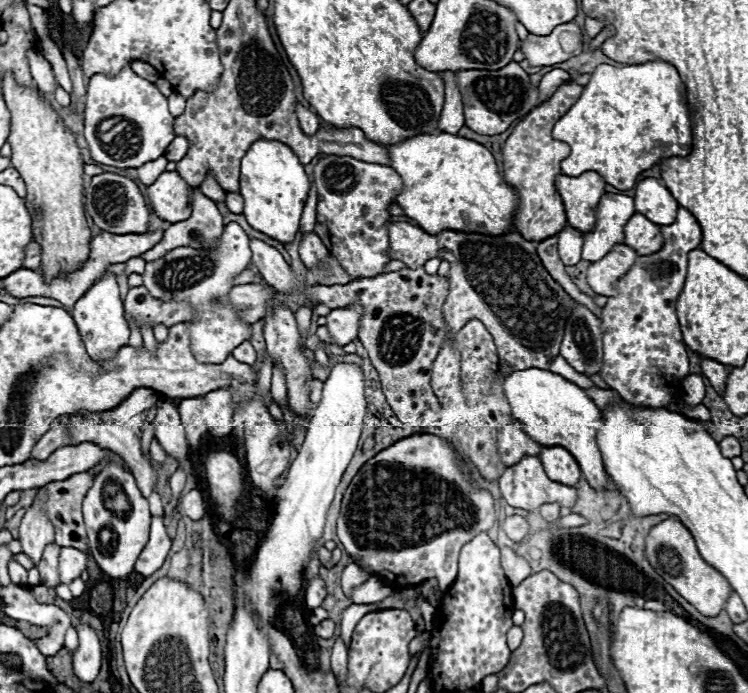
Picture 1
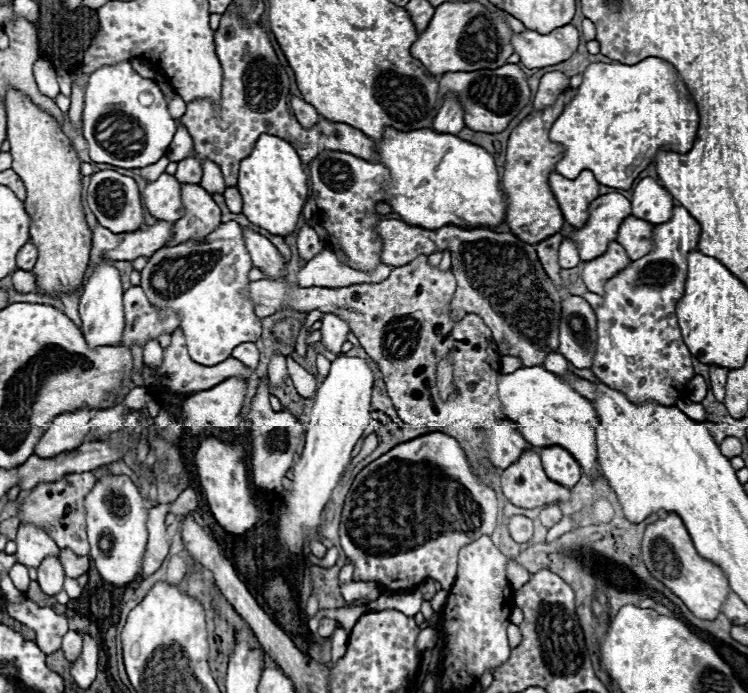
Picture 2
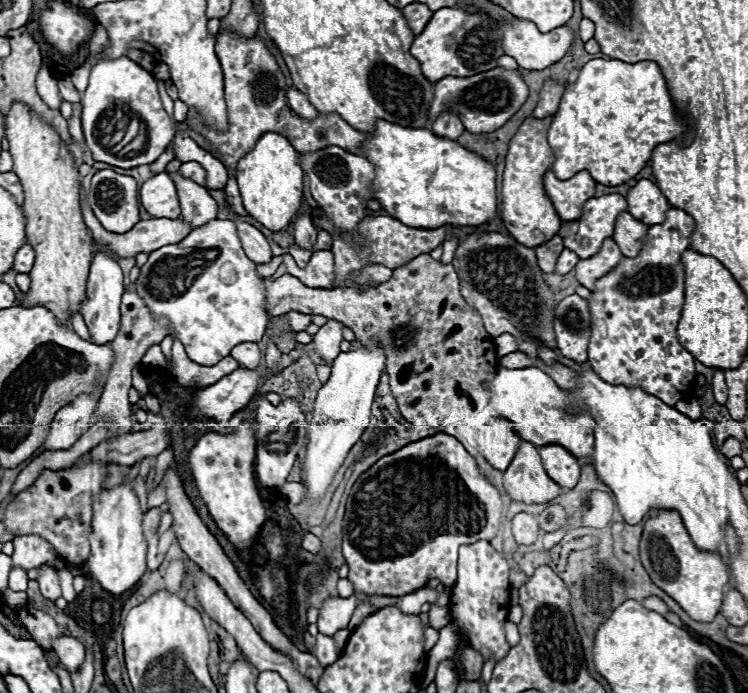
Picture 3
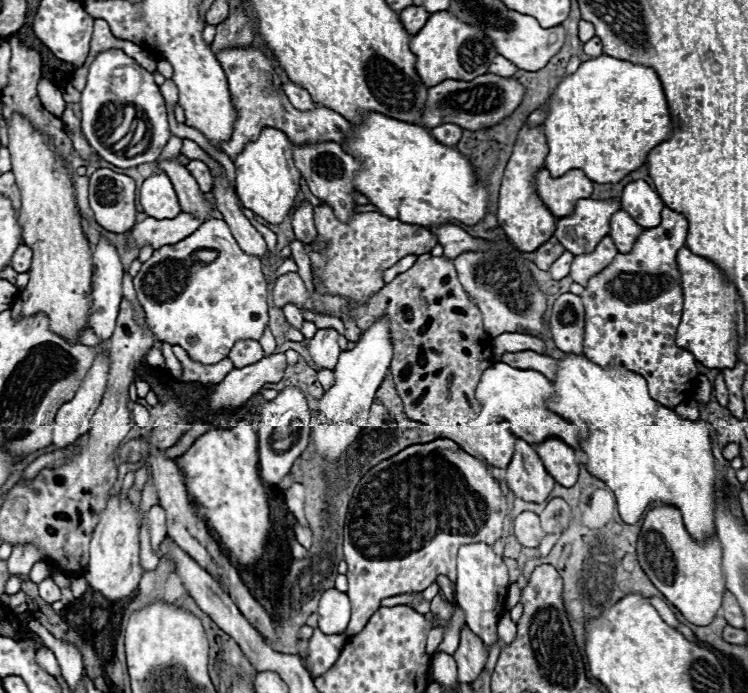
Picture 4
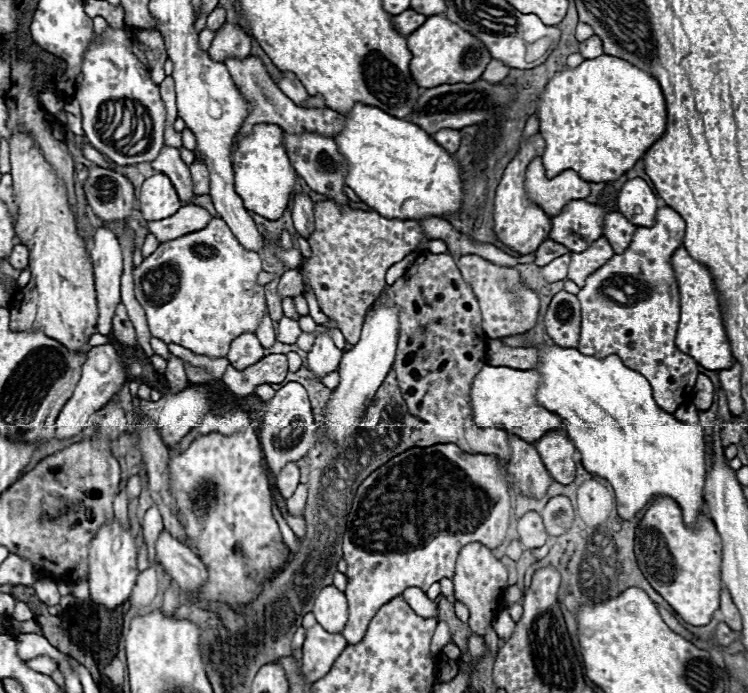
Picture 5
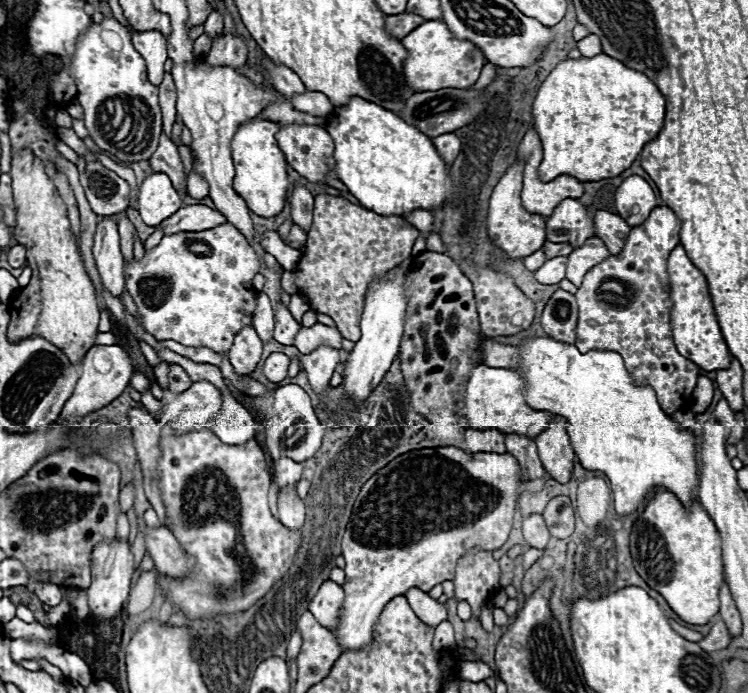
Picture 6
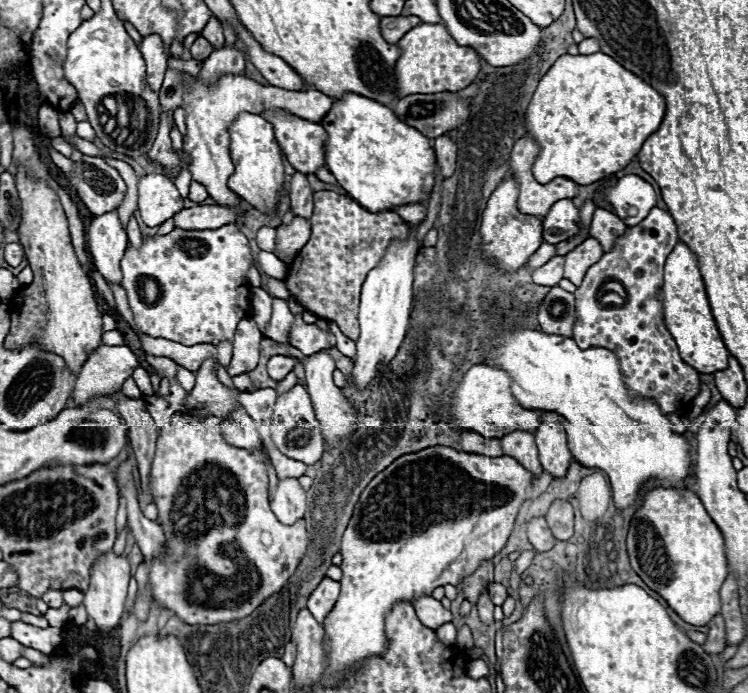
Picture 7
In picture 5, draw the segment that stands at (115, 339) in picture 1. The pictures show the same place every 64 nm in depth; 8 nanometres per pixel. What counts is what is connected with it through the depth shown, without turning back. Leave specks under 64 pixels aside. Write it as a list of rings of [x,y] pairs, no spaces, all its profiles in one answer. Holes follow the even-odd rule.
[[[102,226],[94,234],[94,248],[90,250],[96,276],[98,294],[98,324],[100,334],[112,332],[114,308],[120,302],[120,276],[122,276],[122,252],[118,238],[110,226]]]

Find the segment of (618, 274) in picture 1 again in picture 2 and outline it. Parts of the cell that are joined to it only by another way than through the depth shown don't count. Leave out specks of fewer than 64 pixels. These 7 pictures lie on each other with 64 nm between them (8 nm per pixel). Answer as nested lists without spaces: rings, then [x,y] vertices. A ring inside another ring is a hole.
[[[610,242],[608,250],[588,262],[582,262],[582,280],[586,284],[586,288],[594,294],[602,294],[604,292],[604,282],[608,278],[612,278],[614,274],[618,274],[624,266],[628,266],[630,258],[626,256],[624,248],[618,242]]]

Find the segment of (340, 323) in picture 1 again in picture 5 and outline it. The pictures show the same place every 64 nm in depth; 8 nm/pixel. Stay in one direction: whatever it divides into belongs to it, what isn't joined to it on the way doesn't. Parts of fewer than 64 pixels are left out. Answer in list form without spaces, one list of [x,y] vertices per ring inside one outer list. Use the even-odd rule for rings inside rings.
[[[322,334],[316,338],[312,350],[306,356],[306,368],[320,380],[338,368],[340,358],[342,358],[342,350],[334,346],[330,336]]]

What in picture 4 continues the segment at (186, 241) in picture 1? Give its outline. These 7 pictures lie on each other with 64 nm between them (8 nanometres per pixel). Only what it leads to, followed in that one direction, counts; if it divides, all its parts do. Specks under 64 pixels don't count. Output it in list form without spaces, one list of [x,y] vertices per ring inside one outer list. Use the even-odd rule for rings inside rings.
[[[172,158],[172,160],[158,162],[158,168],[164,170],[164,174],[168,174],[168,178],[172,180],[182,210],[188,210],[188,212],[196,214],[198,218],[208,220],[210,218],[210,214],[208,214],[210,204],[202,198],[204,194],[200,192],[196,180],[190,176],[190,172],[186,170],[186,166],[180,164],[178,158]]]

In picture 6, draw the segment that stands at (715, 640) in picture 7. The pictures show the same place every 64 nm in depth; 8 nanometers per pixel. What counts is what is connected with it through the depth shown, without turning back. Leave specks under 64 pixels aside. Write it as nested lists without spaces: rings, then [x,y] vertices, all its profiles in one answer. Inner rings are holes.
[[[718,620],[718,622],[714,622],[712,624],[712,630],[710,630],[710,634],[704,638],[704,640],[700,640],[698,644],[700,644],[700,648],[702,650],[706,650],[706,652],[716,652],[716,650],[724,650],[728,644],[730,644],[730,634],[728,634],[728,630],[726,630],[726,624],[722,622],[722,620]]]

